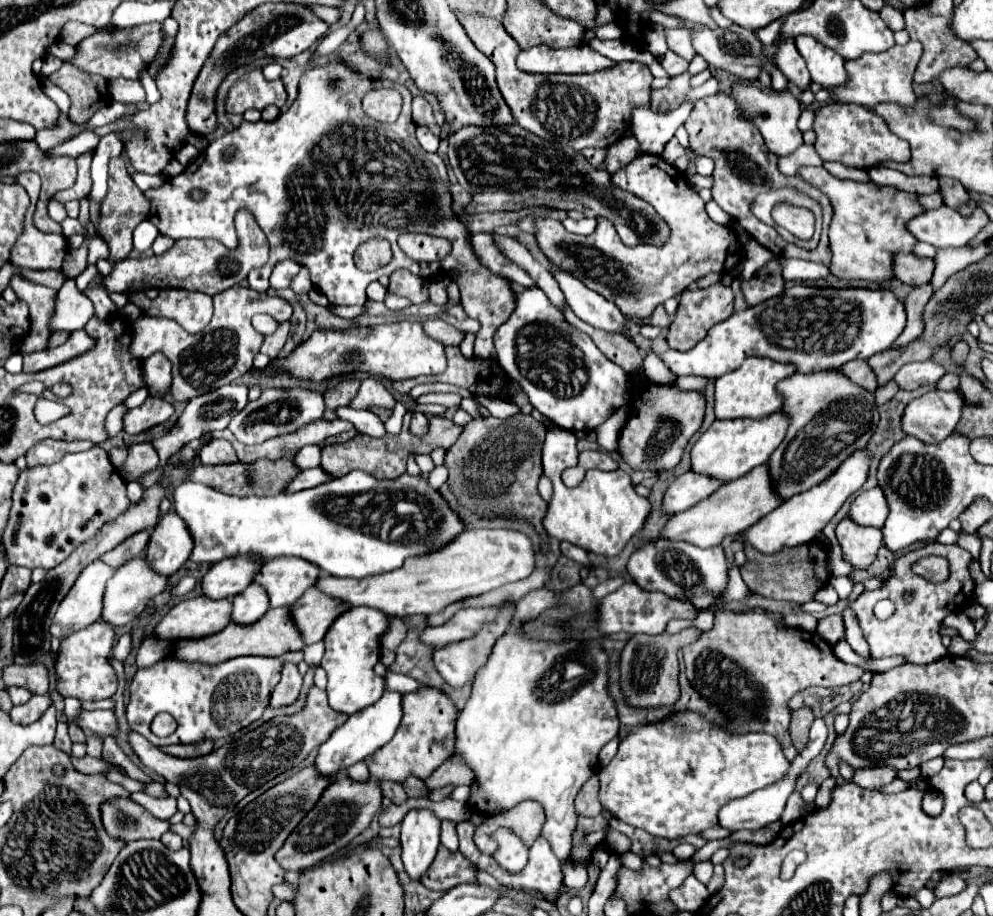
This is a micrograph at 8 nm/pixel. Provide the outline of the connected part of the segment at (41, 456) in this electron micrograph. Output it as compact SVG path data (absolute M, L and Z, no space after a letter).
M44 439L32 447L32 451L26 453L28 467L38 465L52 465L58 463L68 451L86 451L88 447L94 447L90 441L56 441L56 439Z

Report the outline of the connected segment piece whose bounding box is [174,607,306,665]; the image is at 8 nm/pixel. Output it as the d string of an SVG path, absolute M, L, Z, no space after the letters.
M288 607L280 609L268 609L262 619L258 619L252 625L240 625L240 623L230 623L224 627L220 633L200 637L200 639L180 639L174 647L174 655L178 659L188 659L188 661L200 661L200 663L222 663L232 657L242 657L242 655L264 655L264 657L280 657L288 651L302 651L304 649L304 639L300 639L300 631L296 631L296 623L288 619Z

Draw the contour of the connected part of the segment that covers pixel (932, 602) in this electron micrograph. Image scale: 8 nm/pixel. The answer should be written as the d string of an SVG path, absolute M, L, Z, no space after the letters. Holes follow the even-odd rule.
M928 543L916 551L910 551L898 559L892 561L890 565L890 577L884 579L884 585L876 591L864 591L856 601L850 601L848 607L856 613L858 617L858 625L864 633L864 639L870 645L870 655L874 659L882 659L897 655L902 655L907 662L916 665L927 665L937 661L947 655L947 648L944 647L941 641L941 636L938 633L940 621L944 617L948 617L950 613L962 611L964 605L968 601L972 601L976 583L968 571L968 565L972 563L972 555L958 547L958 545L940 545L940 543ZM926 555L940 555L946 557L950 561L950 577L944 583L928 583L926 579L918 577L910 565L914 561L918 561L920 557ZM906 589L912 589L914 599L910 603L902 601L902 593ZM882 599L890 599L896 605L896 611L888 617L888 619L878 619L874 615L874 605Z

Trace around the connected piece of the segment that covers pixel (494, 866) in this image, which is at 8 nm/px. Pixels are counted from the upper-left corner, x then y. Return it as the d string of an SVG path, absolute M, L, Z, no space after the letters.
M476 813L476 815L472 815L468 821L462 821L462 823L458 823L458 837L460 837L460 851L476 865L476 867L480 867L482 871L486 871L486 873L490 873L498 883L504 883L504 885L522 885L522 887L530 887L530 889L538 889L538 891L542 891L542 893L546 893L548 897L552 897L552 895L556 895L558 891L560 891L560 887L562 887L562 871L560 871L560 867L562 867L562 863L556 859L556 855L552 853L552 847L550 847L550 843L540 835L538 839L536 839L536 843L530 847L530 855L528 855L528 863L526 863L526 867L522 869L522 871L518 871L518 873L510 873L510 871L506 871L504 867L500 867L490 855L484 855L484 853L480 853L480 849L476 847L476 843L474 843L474 831L476 831L476 827L480 825L484 821L484 815L480 815L480 813Z

